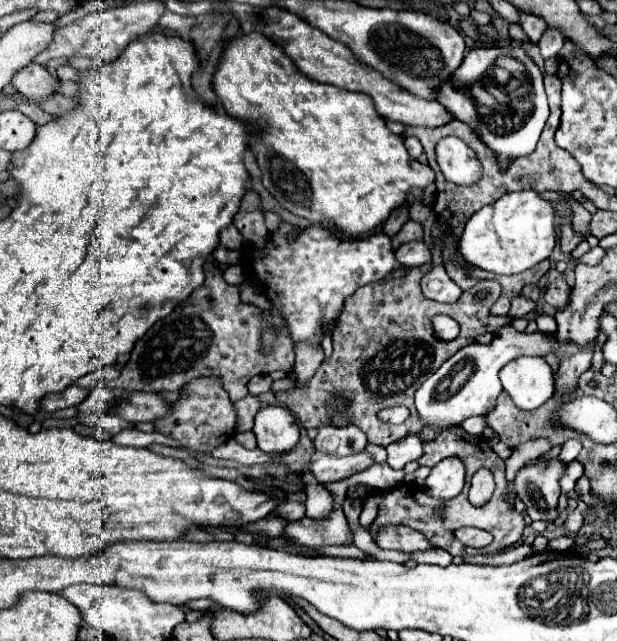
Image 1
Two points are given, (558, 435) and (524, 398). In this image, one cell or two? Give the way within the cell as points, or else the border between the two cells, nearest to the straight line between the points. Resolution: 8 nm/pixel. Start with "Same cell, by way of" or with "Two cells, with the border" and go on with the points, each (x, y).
Two cells, with the border (504, 391), (509, 394), (515, 406), (526, 411), (540, 408), (547, 400), (553, 397)

